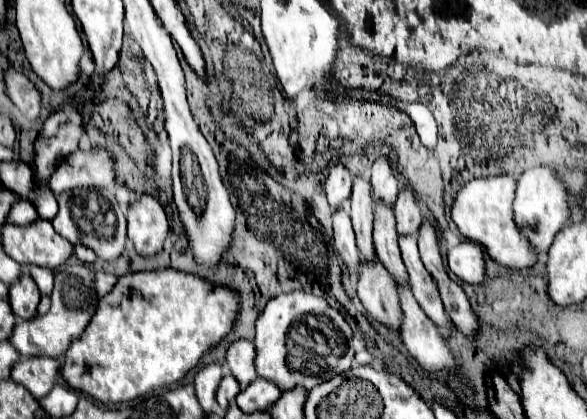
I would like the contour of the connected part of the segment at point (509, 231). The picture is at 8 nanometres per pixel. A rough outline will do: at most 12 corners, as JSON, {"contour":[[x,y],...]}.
{"contour":[[510,175],[472,179],[452,205],[466,239],[510,269],[536,265]]}

